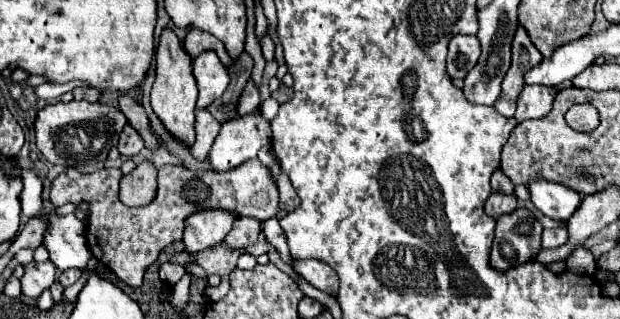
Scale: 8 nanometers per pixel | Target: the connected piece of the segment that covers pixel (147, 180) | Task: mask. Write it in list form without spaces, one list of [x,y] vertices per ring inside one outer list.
[[[151,161],[139,163],[133,173],[121,179],[119,199],[127,207],[145,207],[157,195],[157,167]]]

